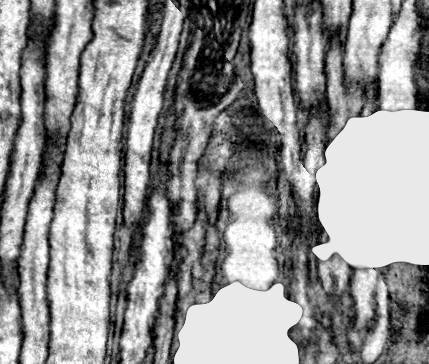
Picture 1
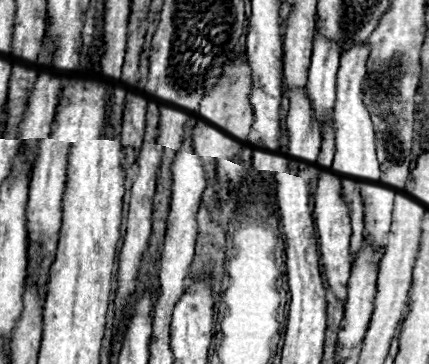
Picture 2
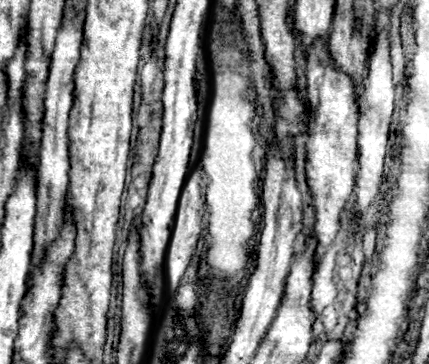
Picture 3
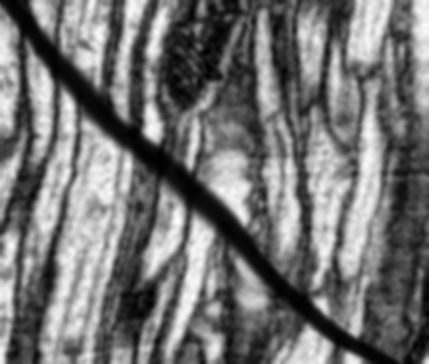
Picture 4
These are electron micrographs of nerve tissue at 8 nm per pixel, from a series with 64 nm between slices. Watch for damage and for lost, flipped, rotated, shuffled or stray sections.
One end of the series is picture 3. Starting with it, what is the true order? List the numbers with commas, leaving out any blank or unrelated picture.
3, 4, 1, 2

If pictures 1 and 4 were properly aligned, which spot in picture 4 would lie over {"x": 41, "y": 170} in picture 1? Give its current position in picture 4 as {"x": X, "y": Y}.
{"x": 56, "y": 131}

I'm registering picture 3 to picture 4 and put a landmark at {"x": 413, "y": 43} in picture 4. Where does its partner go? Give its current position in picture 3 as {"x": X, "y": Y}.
{"x": 421, "y": 24}

